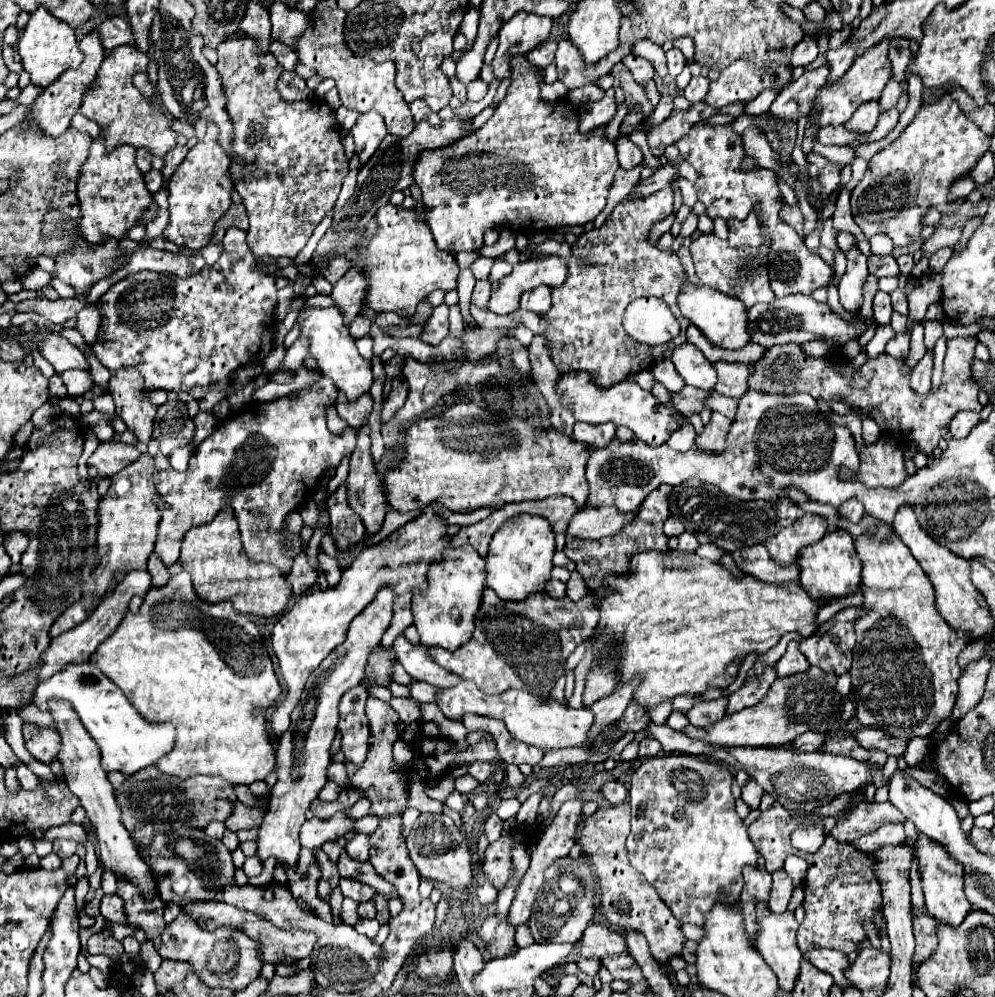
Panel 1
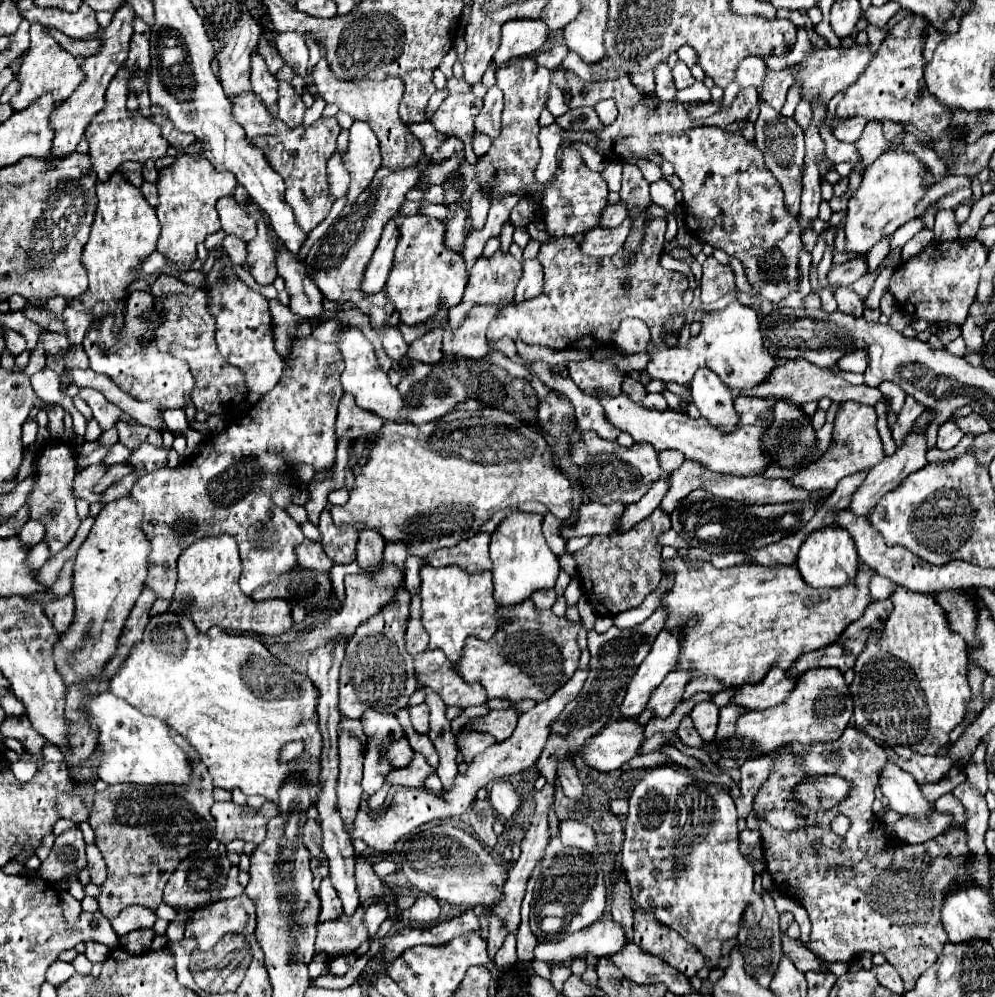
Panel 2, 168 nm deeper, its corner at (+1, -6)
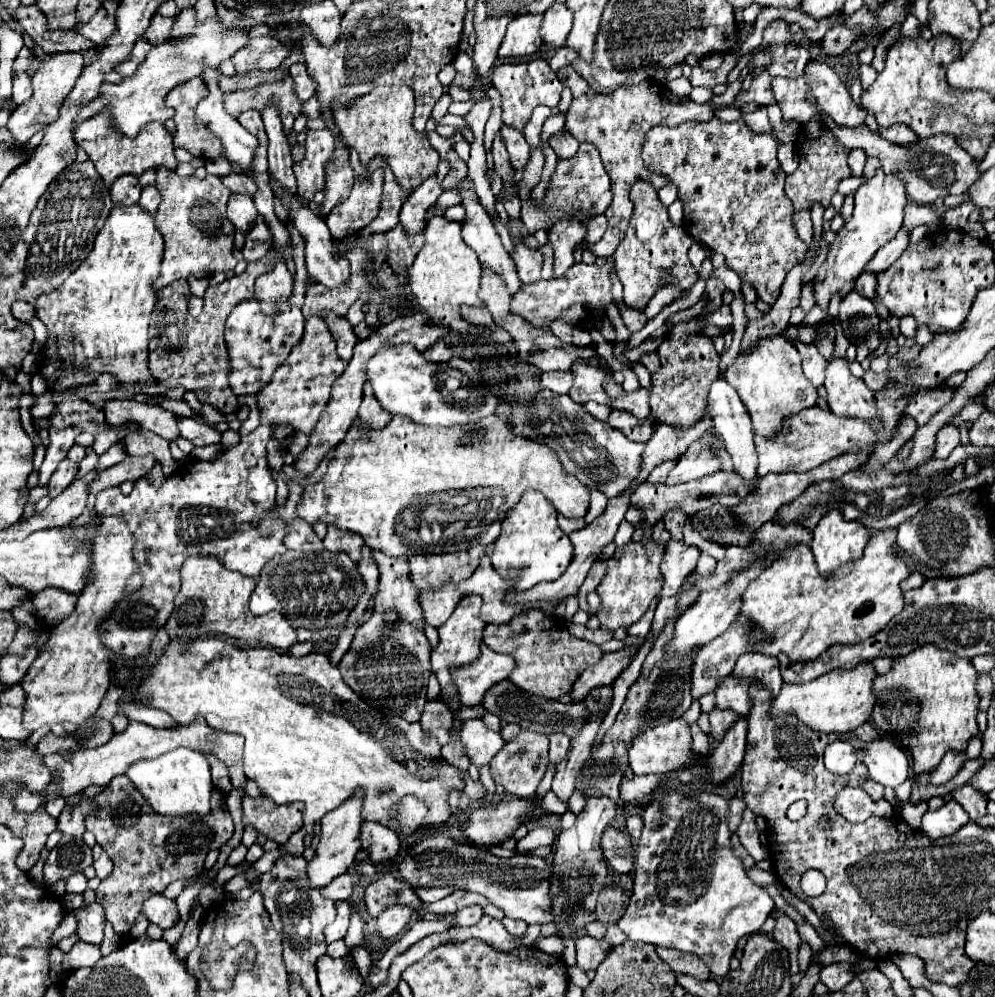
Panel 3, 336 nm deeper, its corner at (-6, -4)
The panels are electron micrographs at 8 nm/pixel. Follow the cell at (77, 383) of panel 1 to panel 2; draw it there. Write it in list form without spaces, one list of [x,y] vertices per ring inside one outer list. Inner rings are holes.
[[[81,389],[79,397],[91,407],[93,419],[99,423],[99,427],[103,431],[115,427],[117,421],[125,421],[125,423],[135,425],[135,419],[131,419],[127,413],[123,413],[117,405],[111,405],[99,391],[95,391],[95,389]]]

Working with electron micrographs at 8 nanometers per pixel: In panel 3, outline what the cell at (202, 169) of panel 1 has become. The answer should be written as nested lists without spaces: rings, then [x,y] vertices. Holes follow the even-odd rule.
[[[158,167],[156,187],[162,193],[162,203],[156,211],[156,227],[164,235],[164,261],[156,289],[170,285],[176,279],[186,279],[188,275],[210,277],[214,271],[230,271],[236,265],[232,257],[234,247],[234,225],[226,217],[226,203],[232,191],[222,183],[218,175],[206,175],[198,179],[178,177],[166,167]]]

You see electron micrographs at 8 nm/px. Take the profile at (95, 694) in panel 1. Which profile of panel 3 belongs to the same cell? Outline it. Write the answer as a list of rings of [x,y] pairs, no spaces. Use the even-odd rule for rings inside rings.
[[[174,749],[156,759],[140,759],[126,769],[126,777],[148,799],[152,809],[162,815],[188,815],[208,813],[210,809],[210,767],[202,753],[192,749]]]

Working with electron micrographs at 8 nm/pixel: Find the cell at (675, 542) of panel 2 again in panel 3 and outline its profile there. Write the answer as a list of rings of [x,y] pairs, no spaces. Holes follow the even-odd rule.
[[[670,541],[666,547],[666,555],[662,559],[662,575],[664,575],[664,587],[662,587],[662,597],[666,595],[676,595],[684,577],[688,573],[694,571],[694,553],[696,557],[700,555],[700,551],[696,547],[690,547],[686,543],[678,543],[678,541]]]

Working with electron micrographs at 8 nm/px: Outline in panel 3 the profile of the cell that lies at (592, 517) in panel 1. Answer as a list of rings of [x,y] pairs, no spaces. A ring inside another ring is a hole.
[[[700,439],[688,447],[688,451],[678,459],[678,465],[670,471],[664,485],[678,485],[694,479],[702,479],[720,471],[720,461],[708,449],[708,439]]]

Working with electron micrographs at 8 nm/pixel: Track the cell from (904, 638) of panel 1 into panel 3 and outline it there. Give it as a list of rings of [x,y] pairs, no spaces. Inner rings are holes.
[[[922,645],[908,655],[898,655],[890,673],[874,679],[876,703],[870,723],[884,731],[886,739],[910,751],[914,773],[928,773],[938,767],[946,751],[964,751],[968,739],[978,733],[976,677],[970,659],[934,645]]]

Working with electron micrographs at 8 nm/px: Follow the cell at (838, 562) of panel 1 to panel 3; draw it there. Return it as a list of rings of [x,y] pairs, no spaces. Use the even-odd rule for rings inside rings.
[[[832,509],[814,527],[810,549],[822,577],[830,577],[842,565],[858,561],[870,539],[868,529],[858,521],[844,521],[842,513]]]

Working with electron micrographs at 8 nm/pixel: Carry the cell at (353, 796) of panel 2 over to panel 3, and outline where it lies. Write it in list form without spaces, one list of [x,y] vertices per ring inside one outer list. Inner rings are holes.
[[[356,791],[354,795],[350,795],[348,801],[344,801],[340,807],[336,807],[326,817],[322,817],[322,837],[320,837],[320,843],[316,847],[312,861],[308,863],[308,877],[310,877],[312,887],[328,885],[334,877],[346,873],[348,867],[354,865],[356,853],[360,849],[360,829],[364,823],[362,819],[364,799],[366,799],[366,793]]]

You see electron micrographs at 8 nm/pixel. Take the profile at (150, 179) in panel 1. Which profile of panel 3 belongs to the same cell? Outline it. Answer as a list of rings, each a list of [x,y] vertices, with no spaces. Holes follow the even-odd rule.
[[[148,185],[148,187],[142,189],[142,197],[140,197],[138,203],[142,203],[142,207],[144,207],[146,211],[156,213],[160,201],[162,201],[162,197],[160,197],[160,191],[156,189],[156,185]]]

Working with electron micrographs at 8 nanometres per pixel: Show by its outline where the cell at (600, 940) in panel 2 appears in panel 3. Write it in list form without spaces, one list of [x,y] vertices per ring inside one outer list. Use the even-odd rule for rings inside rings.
[[[662,789],[654,793],[642,813],[644,827],[636,843],[632,897],[626,915],[616,923],[628,941],[650,943],[654,947],[674,947],[698,955],[716,977],[728,975],[738,939],[760,931],[774,909],[768,891],[746,875],[744,863],[732,851],[728,811],[728,799],[714,791],[700,789],[686,795],[682,789]]]

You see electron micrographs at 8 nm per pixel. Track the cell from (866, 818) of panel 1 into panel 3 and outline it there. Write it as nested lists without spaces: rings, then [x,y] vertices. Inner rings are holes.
[[[948,801],[940,809],[924,813],[920,831],[924,831],[930,839],[940,839],[946,835],[954,835],[968,821],[970,817],[966,815],[966,811],[958,803]]]

